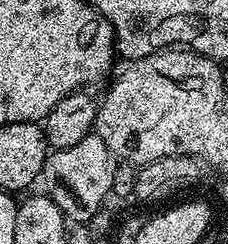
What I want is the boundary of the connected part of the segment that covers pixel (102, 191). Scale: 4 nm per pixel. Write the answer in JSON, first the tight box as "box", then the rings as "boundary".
{"box":[40,132,118,224],"boundary":[[[94,132],[79,140],[79,144],[71,144],[71,148],[50,149],[45,155],[40,181],[45,182],[44,193],[64,212],[70,223],[89,224],[85,222],[91,221],[100,212],[105,197],[112,195],[112,182],[118,167],[107,144],[103,144],[100,136]]]}

